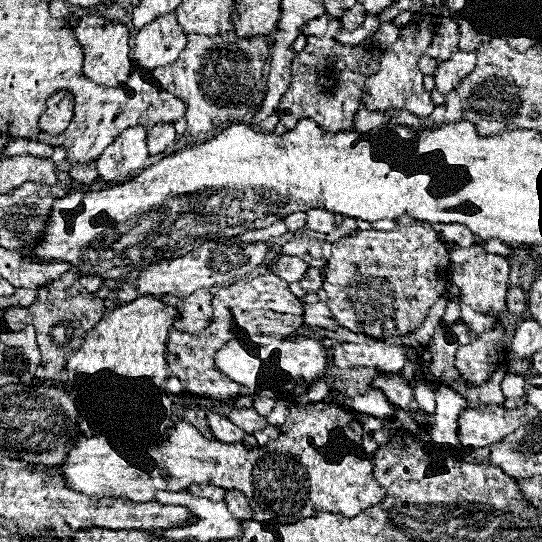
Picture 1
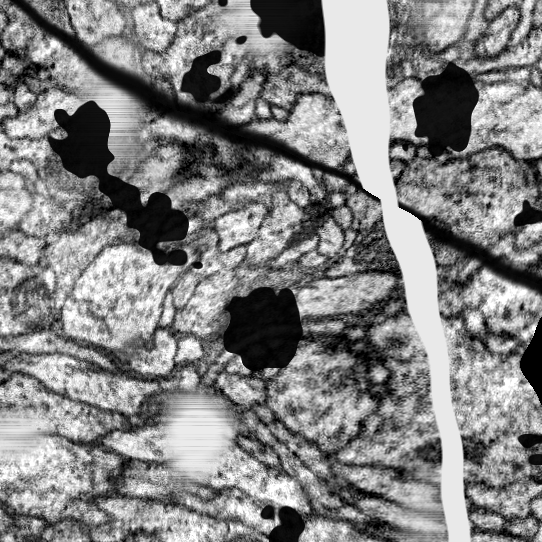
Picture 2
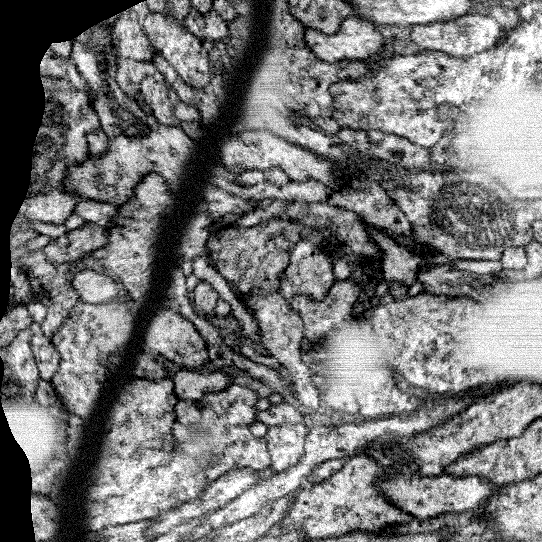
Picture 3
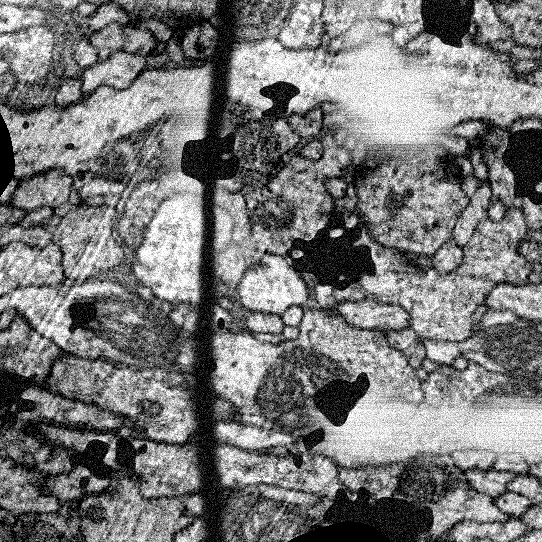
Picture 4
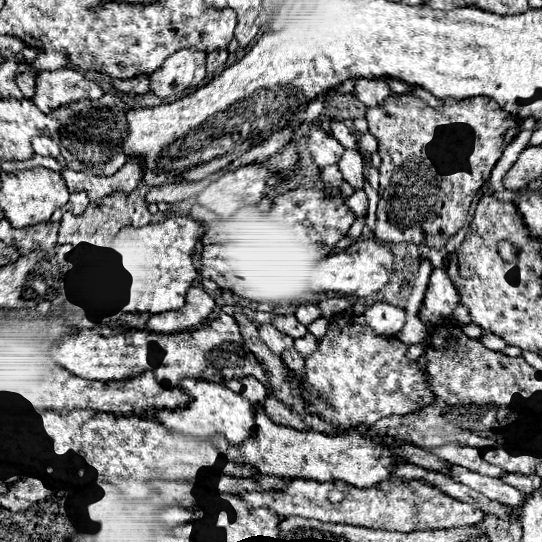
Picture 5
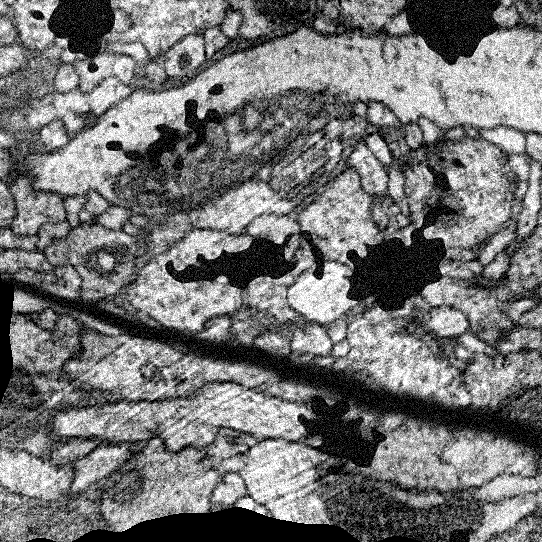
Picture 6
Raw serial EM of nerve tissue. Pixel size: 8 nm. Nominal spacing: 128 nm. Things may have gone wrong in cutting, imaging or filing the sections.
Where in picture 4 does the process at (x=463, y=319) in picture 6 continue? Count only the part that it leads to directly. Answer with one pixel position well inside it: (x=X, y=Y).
(x=369, y=314)

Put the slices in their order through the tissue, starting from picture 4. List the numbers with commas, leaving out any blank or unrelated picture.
4, 6, 1, 5, 2, 3

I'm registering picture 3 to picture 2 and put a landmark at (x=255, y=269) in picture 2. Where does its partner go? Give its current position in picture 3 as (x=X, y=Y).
(x=278, y=321)

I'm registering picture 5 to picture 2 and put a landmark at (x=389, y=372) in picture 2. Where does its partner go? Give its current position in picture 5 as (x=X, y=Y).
(x=409, y=354)

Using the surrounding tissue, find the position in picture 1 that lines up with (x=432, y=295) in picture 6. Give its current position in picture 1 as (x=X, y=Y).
(x=366, y=382)

